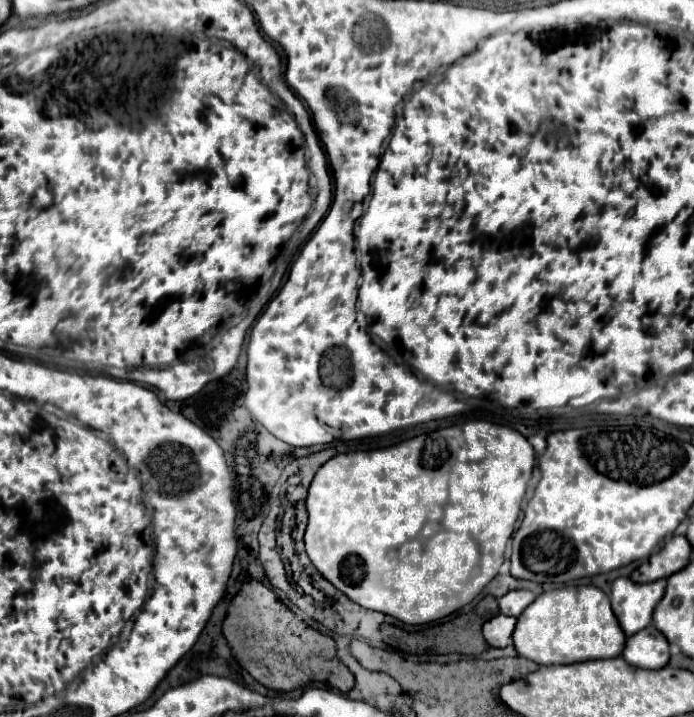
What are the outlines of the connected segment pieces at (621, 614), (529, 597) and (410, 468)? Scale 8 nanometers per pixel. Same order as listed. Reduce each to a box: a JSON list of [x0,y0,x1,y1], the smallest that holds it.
[[611,577,665,637],[497,589,535,617],[307,421,533,625]]

